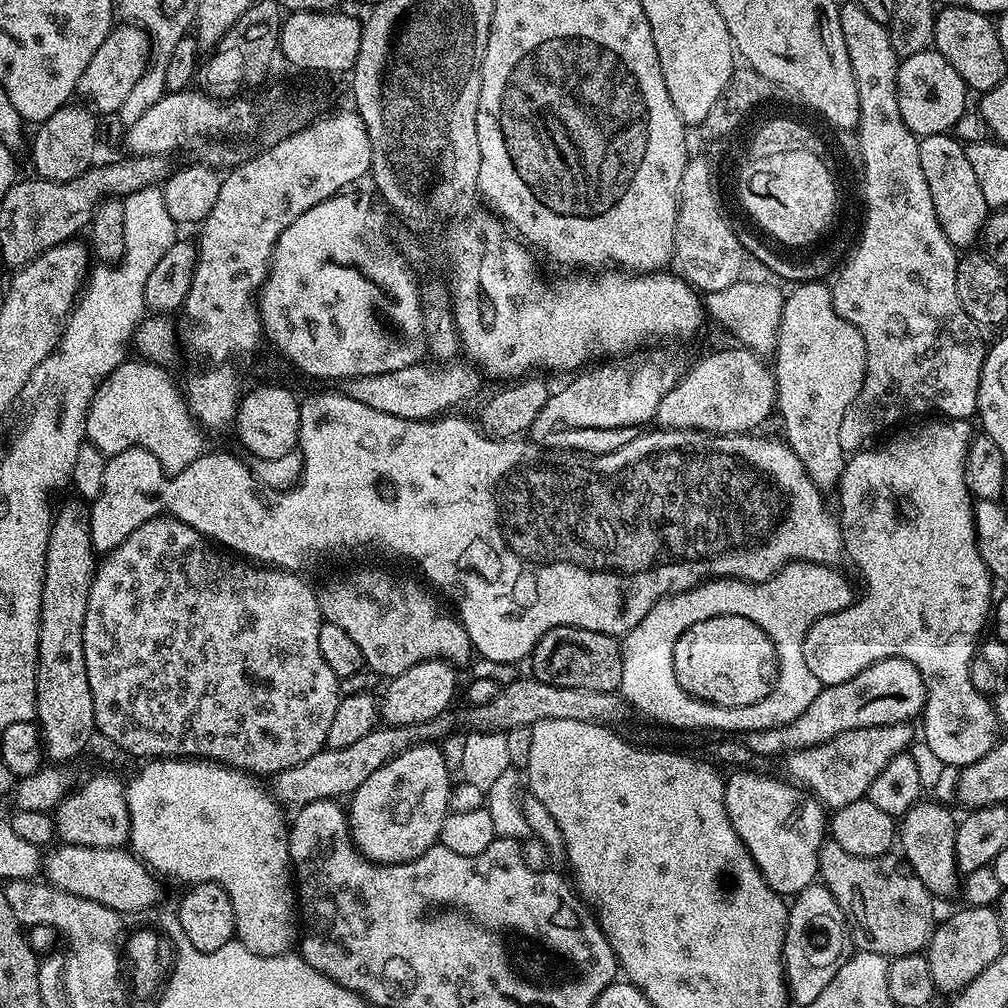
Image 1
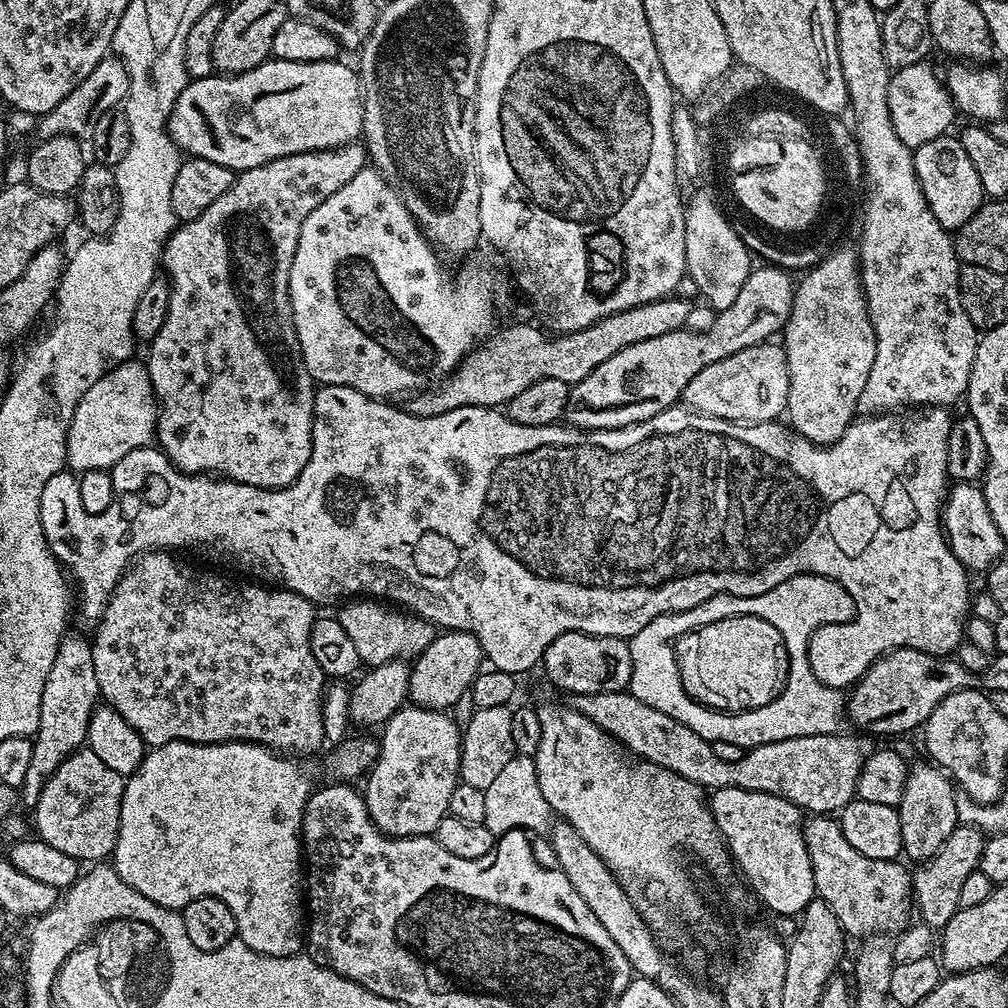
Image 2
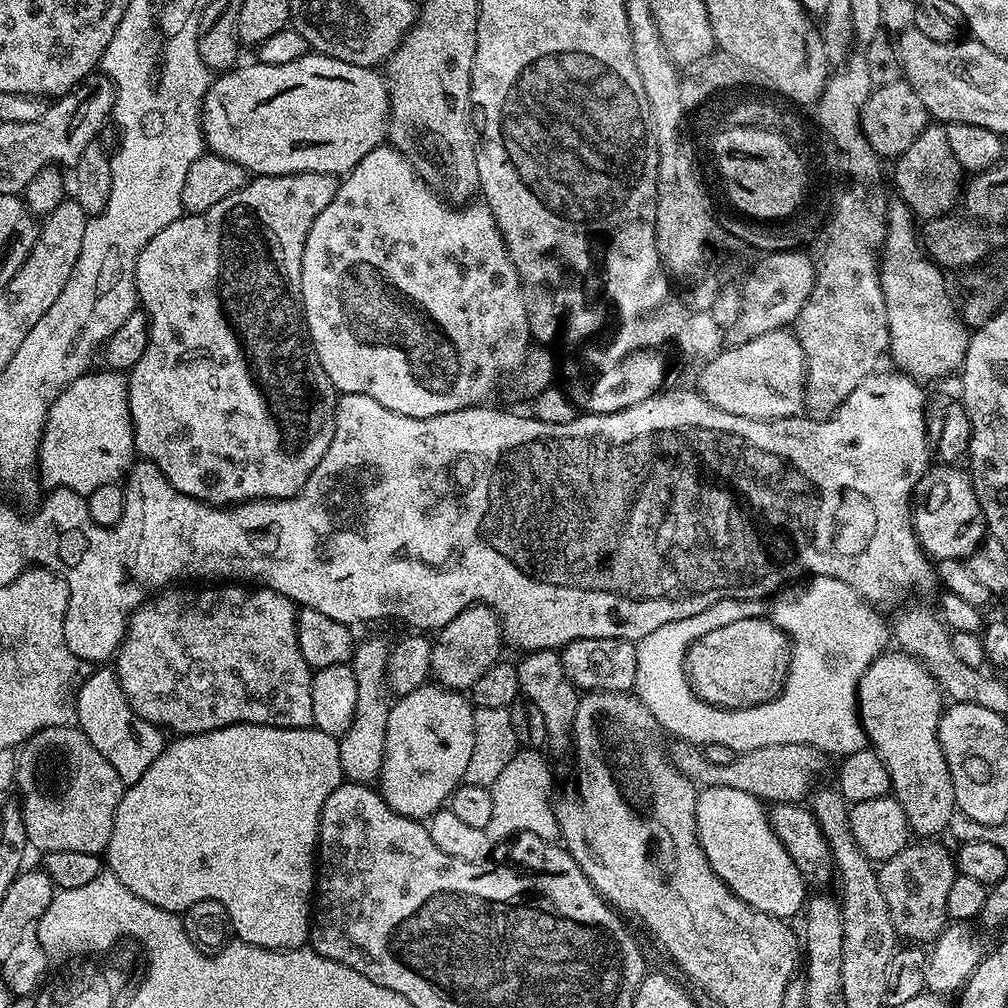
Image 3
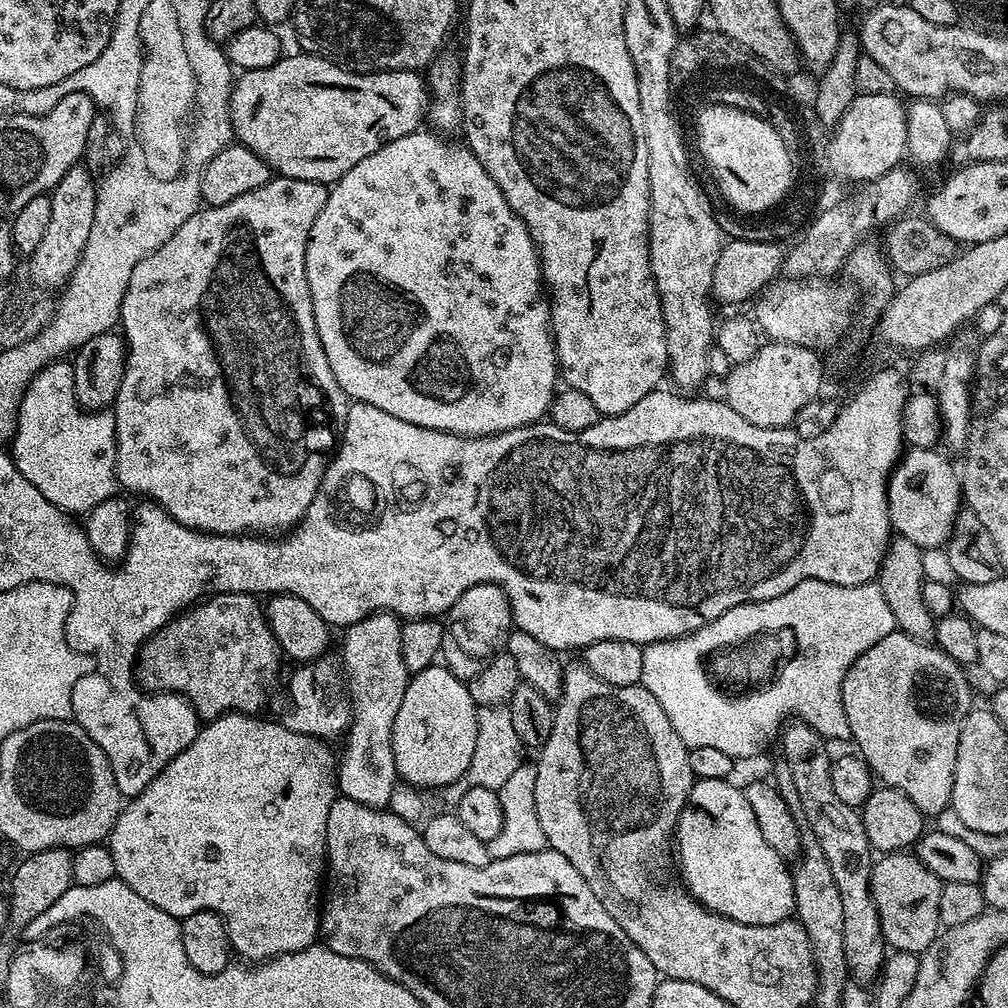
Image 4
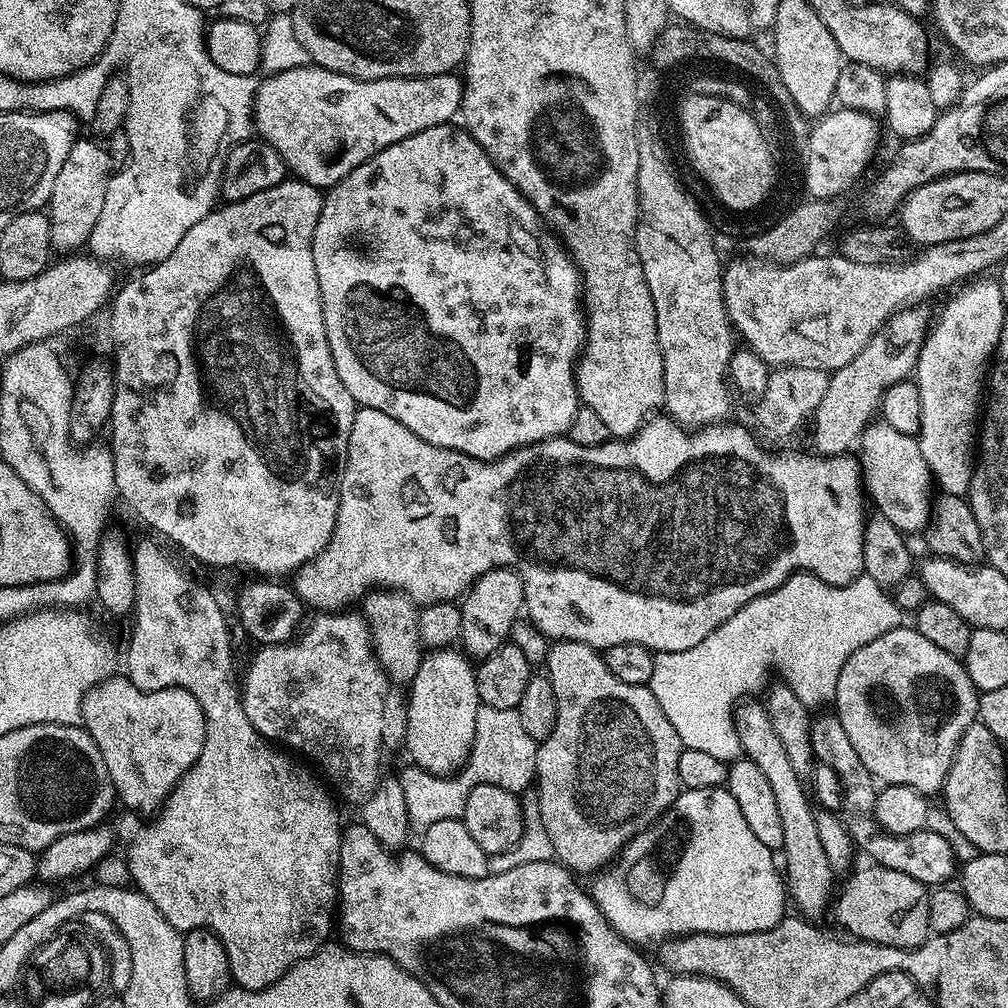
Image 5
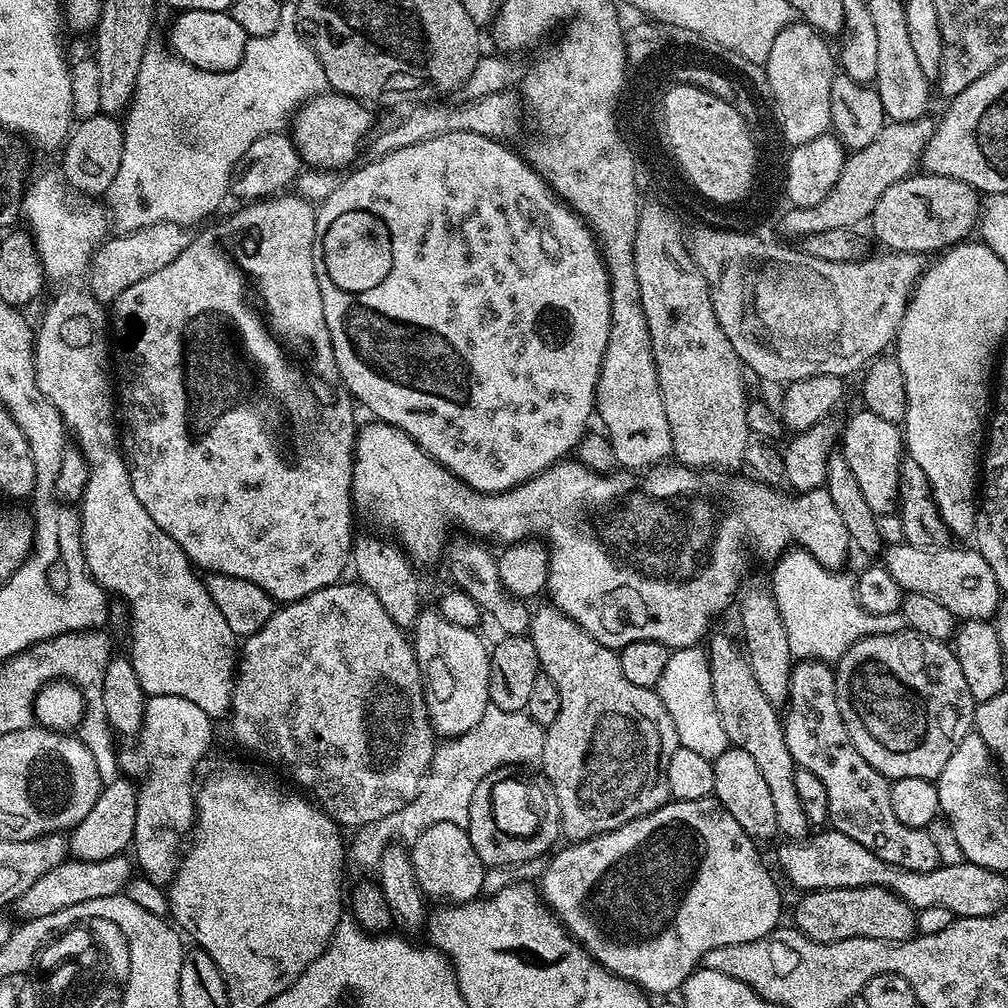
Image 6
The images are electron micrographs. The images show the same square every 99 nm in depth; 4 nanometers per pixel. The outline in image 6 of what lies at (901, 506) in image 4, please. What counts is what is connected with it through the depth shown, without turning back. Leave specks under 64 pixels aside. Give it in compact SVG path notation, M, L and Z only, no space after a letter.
M867 410L859 411L842 428L842 455L862 490L862 498L866 498L866 506L877 514L895 513L900 494L900 462L906 452L904 437L901 429L886 422L886 418L878 418L878 414L870 414Z

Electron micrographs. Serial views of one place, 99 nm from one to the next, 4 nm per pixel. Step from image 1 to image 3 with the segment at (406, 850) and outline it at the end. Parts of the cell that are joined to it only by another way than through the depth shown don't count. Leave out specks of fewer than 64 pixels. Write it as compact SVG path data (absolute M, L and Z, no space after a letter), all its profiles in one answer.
M435 682L423 684L418 690L410 690L410 694L399 697L388 710L386 746L384 747L382 770L380 771L380 779L378 781L380 797L386 802L386 806L390 806L390 810L394 810L398 814L410 818L411 820L427 821L435 812L441 811L443 804L440 803L442 803L443 800L445 803L445 801L451 797L453 790L464 780L466 766L470 766L470 754L474 754L474 708L470 703L469 697L465 695L463 691L442 688Z

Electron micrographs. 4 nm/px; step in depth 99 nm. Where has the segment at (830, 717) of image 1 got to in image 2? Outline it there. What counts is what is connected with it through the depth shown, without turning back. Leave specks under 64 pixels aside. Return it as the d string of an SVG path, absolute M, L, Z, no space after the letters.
M896 648L869 664L864 677L847 693L846 716L860 727L857 729L861 733L873 737L900 736L915 728L917 731L950 694L980 687L979 675L966 670L955 658L931 656L913 648Z

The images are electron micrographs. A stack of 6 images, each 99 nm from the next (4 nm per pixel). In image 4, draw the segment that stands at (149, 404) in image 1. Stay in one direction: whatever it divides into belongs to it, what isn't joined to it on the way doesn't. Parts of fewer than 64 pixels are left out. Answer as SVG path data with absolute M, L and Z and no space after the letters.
M67 359L46 365L28 384L16 414L16 433L11 438L10 451L16 469L35 486L42 498L54 502L63 512L87 514L98 502L106 502L106 498L117 495L115 415L108 410L91 414L82 411L74 394L72 365Z

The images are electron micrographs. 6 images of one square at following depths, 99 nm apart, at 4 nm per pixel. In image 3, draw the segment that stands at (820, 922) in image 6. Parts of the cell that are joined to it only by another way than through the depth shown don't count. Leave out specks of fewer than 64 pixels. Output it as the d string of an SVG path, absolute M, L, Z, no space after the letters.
M940 842L909 843L907 848L894 854L894 858L879 865L882 898L886 898L890 922L894 922L894 930L901 941L935 941L949 923L946 898L950 895L950 886L954 886L954 878L958 873L953 853L936 843Z

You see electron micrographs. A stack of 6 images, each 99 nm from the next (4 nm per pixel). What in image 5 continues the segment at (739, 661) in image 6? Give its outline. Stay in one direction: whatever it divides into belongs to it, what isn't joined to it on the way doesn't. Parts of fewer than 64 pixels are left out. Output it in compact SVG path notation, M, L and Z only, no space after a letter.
M748 698L737 703L732 721L738 734L741 753L747 760L754 762L758 770L762 770L762 775L770 786L770 794L774 794L774 806L778 806L778 819L782 822L782 872L786 877L787 895L791 903L792 900L796 903L797 913L803 914L809 921L819 921L819 916L829 911L834 899L834 873L830 858L826 858L826 849L818 838L816 812L805 781L794 774L794 766L791 765L781 740L774 735L770 718L759 699Z

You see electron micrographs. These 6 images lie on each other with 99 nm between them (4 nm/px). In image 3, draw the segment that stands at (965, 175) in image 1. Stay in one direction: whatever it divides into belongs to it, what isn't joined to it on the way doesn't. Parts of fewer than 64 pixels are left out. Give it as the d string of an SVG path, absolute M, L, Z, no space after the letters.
M929 126L918 138L914 138L904 153L895 161L896 186L900 190L899 196L917 217L935 218L949 215L952 208L957 207L962 196L962 169L954 150L950 148L950 138L947 127Z

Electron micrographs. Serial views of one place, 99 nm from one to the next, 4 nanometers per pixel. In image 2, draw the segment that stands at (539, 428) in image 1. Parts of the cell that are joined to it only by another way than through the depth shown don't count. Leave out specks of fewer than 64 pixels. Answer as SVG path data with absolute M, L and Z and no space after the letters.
M779 266L765 267L753 267L738 298L726 310L713 315L712 325L705 332L679 330L634 342L571 385L563 419L573 428L594 432L646 422L654 414L673 407L698 370L714 366L714 362L722 362L722 358L730 358L738 350L771 341L775 332L783 333L792 313L794 280Z

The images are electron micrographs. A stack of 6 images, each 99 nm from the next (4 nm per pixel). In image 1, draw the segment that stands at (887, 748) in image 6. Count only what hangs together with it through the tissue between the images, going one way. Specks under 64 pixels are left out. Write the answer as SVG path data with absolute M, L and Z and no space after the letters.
M924 798L905 812L898 824L898 848L901 848L903 859L922 886L936 898L952 896L955 892L957 895L962 888L962 873L956 866L957 823L957 817L952 817L950 809Z

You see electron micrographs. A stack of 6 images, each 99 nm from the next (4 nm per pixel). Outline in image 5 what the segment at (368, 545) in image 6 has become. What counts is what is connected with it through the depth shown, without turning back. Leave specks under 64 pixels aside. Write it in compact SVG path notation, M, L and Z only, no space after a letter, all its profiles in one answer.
M386 588L365 592L362 597L363 604L362 615L367 620L372 635L372 648L384 668L384 673L397 686L411 685L414 674L418 674L422 659L422 645L418 634L418 605L410 597Z

